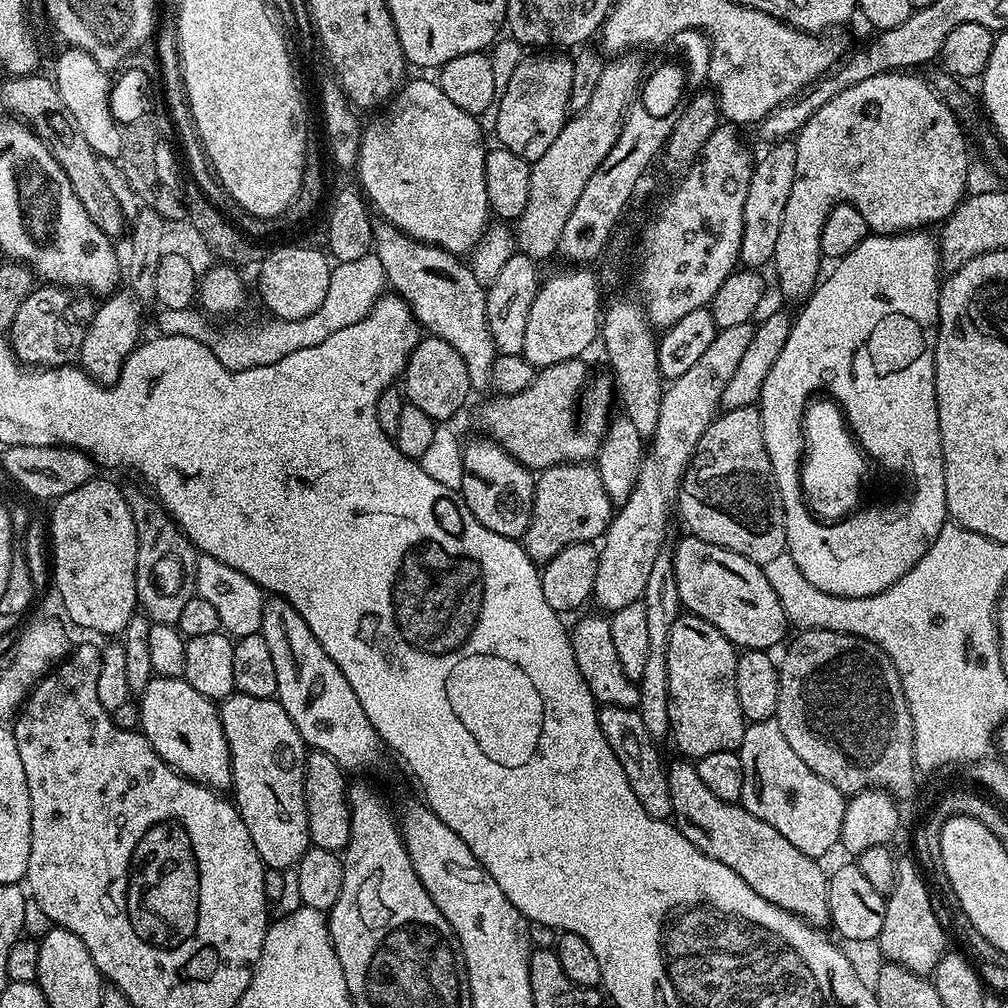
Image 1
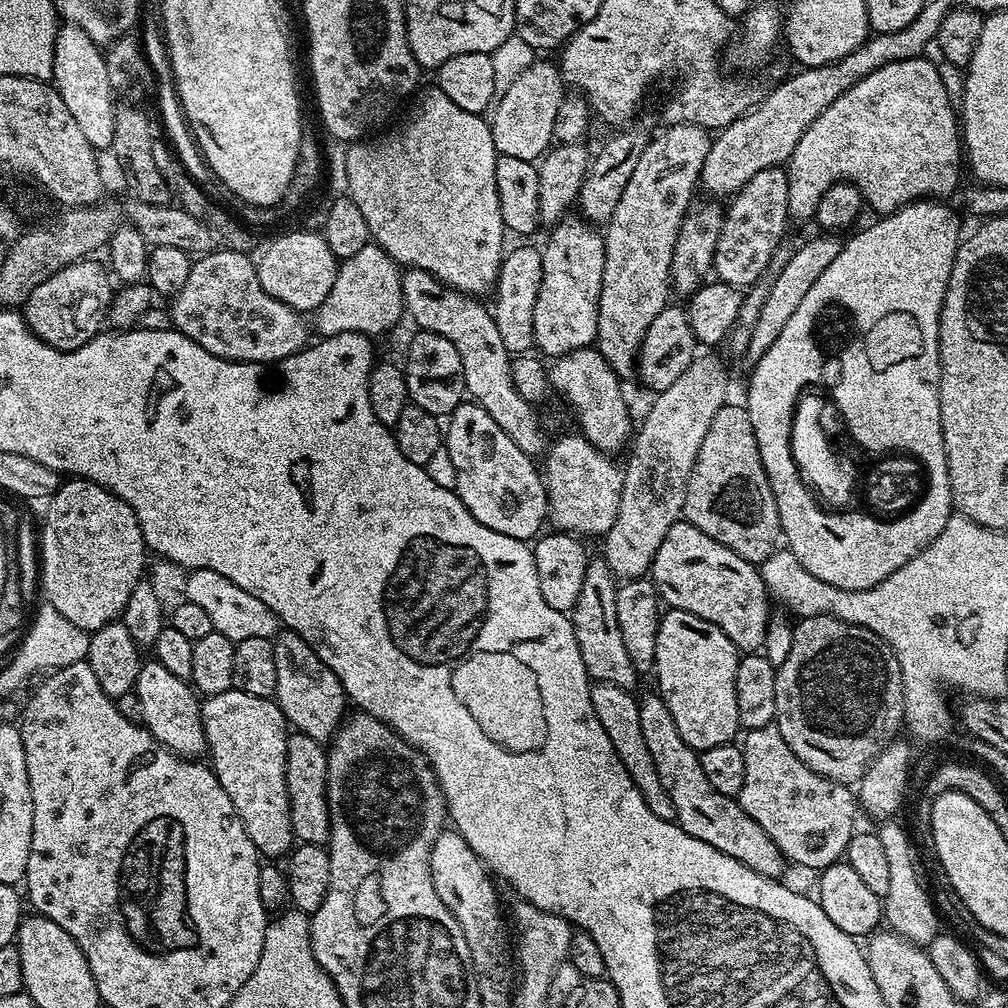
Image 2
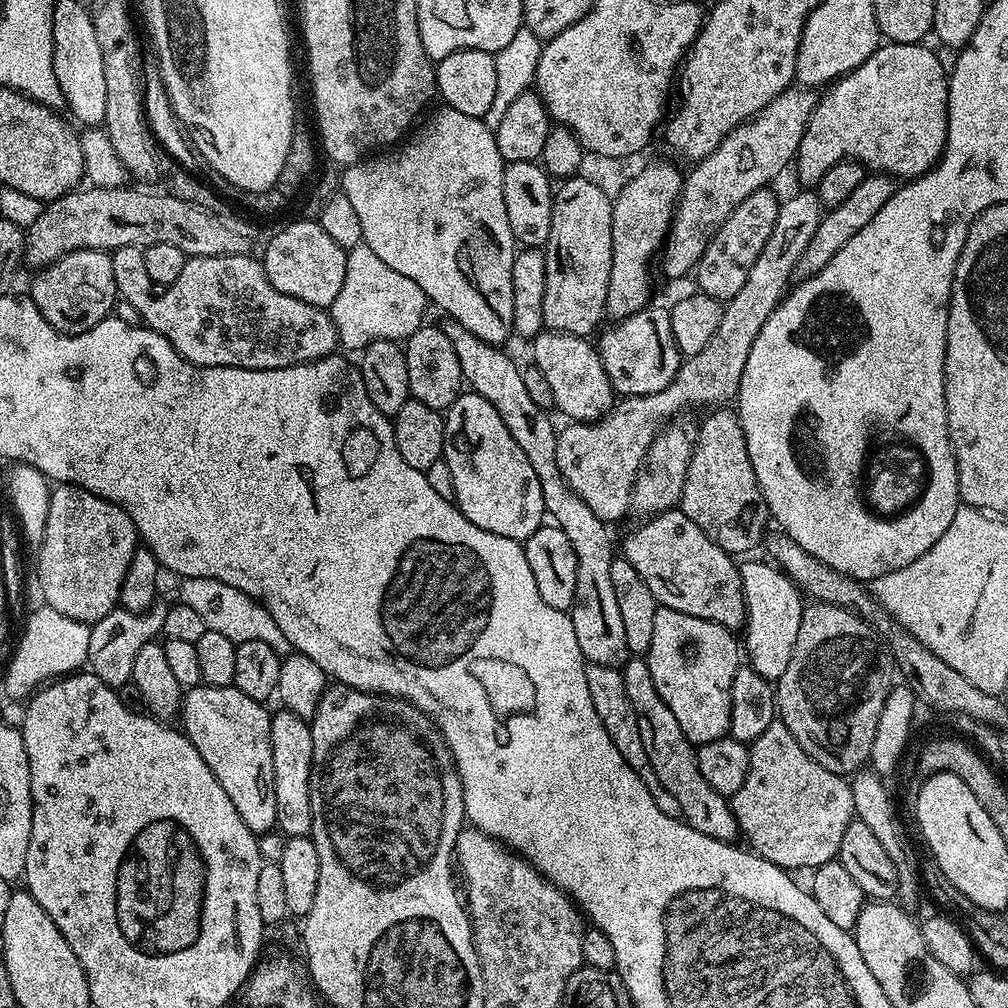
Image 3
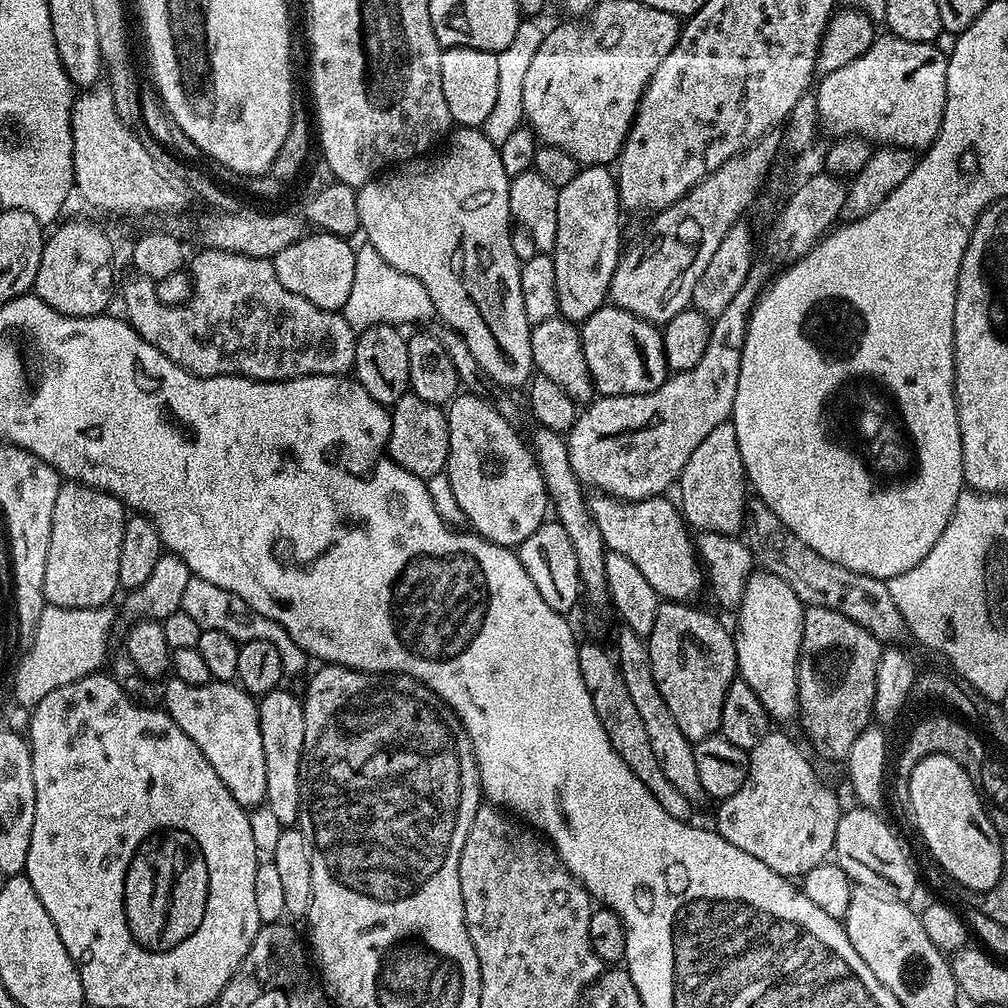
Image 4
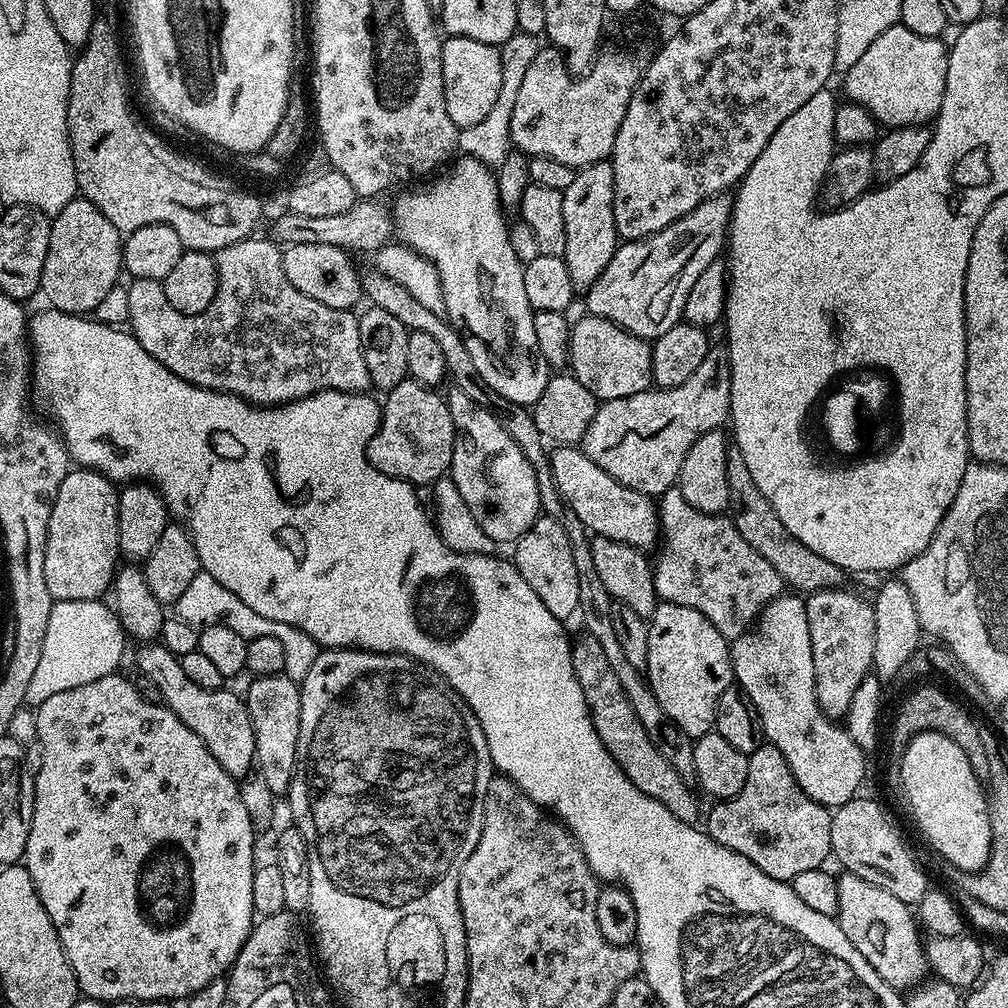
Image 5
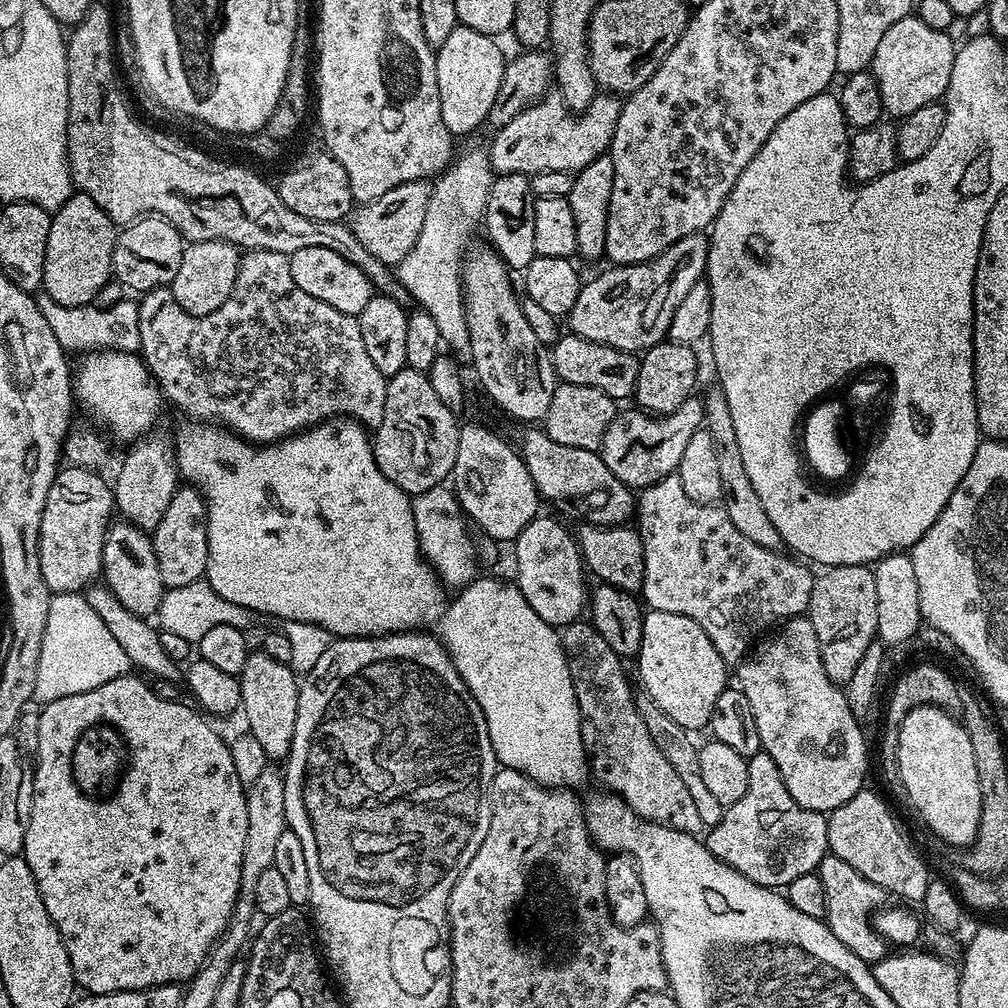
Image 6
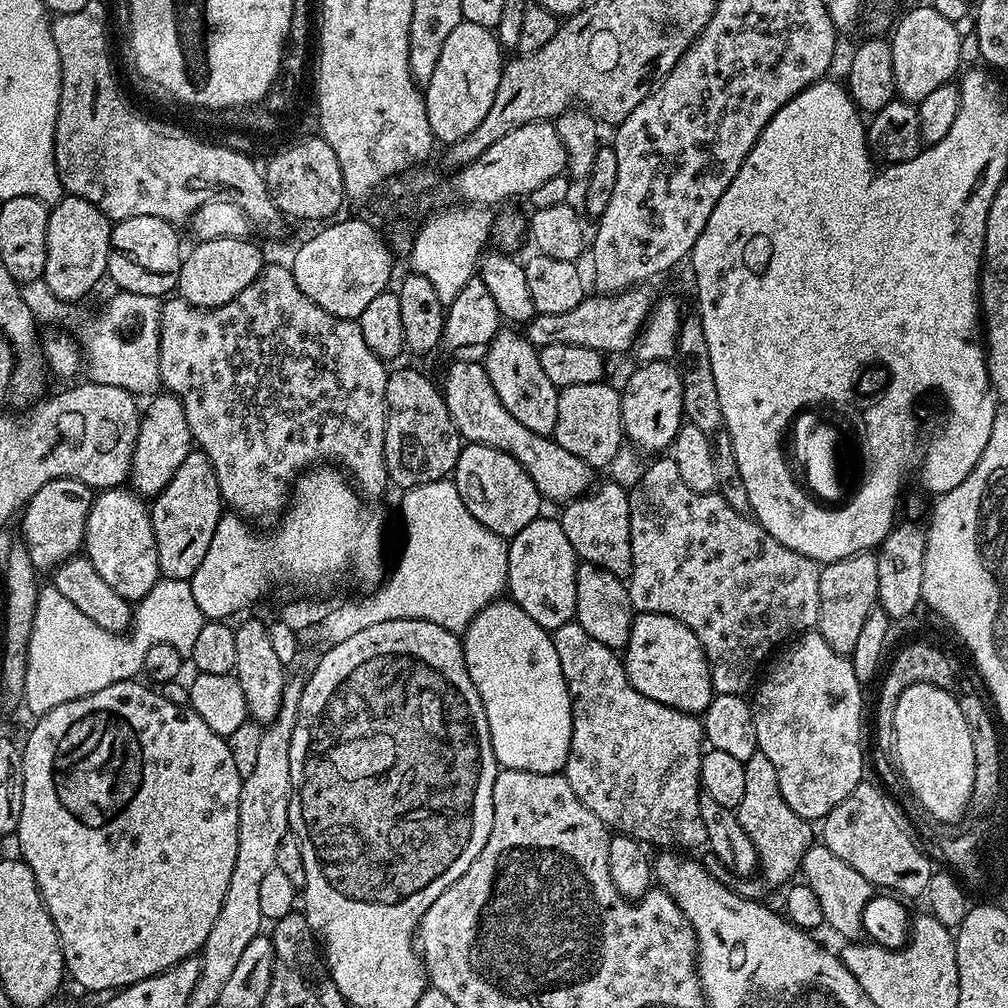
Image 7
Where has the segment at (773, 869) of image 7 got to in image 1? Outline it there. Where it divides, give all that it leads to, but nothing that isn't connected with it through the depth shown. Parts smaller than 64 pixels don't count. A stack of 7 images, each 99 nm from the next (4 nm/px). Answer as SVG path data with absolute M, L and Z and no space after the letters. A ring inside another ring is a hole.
M776 719L753 720L745 727L739 746L742 762L742 794L739 803L766 826L774 826L782 838L798 846L802 854L813 858L824 855L840 843L845 793L838 791L826 778L818 778L786 742L782 726Z

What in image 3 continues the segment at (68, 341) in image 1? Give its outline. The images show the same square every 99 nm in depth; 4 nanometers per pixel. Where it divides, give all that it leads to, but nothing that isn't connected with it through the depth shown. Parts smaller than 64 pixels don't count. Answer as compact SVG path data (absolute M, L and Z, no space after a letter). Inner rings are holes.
M82 248L58 258L48 267L39 269L33 276L36 277L32 280L31 298L38 310L42 310L42 318L46 318L46 322L50 322L50 326L54 326L56 332L65 332L71 336L85 332L98 326L98 322L109 319L110 313L115 309L118 297L114 282L114 266L109 253Z

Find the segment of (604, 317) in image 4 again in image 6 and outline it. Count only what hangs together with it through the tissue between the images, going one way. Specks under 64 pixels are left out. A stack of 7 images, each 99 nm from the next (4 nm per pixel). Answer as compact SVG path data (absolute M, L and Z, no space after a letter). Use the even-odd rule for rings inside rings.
M564 334L551 345L550 355L557 381L602 390L602 394L617 402L623 402L627 396L629 399L636 391L640 362L631 352L623 352L614 346L606 346L598 342L590 342L581 336Z

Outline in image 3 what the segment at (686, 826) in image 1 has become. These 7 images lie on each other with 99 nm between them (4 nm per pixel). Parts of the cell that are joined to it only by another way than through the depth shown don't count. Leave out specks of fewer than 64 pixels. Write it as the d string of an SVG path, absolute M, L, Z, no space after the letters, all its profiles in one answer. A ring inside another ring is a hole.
M630 658L622 666L622 671L626 682L626 698L630 698L630 706L634 706L636 711L638 734L642 734L642 746L646 746L650 766L654 766L658 782L662 782L662 786L666 786L666 790L678 798L684 823L710 838L735 841L740 827L732 813L731 803L718 794L718 790L714 790L706 778L702 778L696 761L696 748L682 734L682 726L678 726L670 706L666 706L658 690L654 690L654 678L650 678L647 659Z

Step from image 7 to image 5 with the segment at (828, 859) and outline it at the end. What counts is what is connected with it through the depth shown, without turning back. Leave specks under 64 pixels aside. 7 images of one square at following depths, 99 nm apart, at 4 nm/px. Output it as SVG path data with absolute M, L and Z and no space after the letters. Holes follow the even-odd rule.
M841 871L838 876L838 914L835 919L839 920L842 934L850 938L854 950L858 950L858 954L862 954L862 958L866 958L866 962L878 970L891 988L911 990L925 983L930 969L924 944L920 940L922 932L913 909L902 902L902 898L894 898L894 894L858 878L853 872Z

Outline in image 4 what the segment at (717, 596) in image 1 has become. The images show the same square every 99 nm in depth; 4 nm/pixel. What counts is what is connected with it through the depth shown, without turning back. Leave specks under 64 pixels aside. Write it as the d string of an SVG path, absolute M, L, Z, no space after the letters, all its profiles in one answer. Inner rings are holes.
M592 494L587 497L588 509L598 522L598 530L607 551L630 558L646 577L646 582L668 602L692 602L705 587L706 572L697 553L693 533L679 507L664 496L649 500L619 500L617 496Z

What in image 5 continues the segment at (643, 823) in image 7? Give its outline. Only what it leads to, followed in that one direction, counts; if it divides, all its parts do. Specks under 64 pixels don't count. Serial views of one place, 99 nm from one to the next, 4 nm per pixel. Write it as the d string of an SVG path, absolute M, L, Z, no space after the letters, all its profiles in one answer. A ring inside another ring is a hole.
M580 634L577 640L575 637L571 641L571 645L574 678L578 678L578 686L582 686L594 730L616 765L624 771L626 778L630 778L630 782L634 782L634 786L638 786L638 790L642 790L642 794L650 794L650 798L662 802L674 818L696 824L702 816L702 808L700 812L700 804L696 801L697 793L689 784L682 782L678 770L658 754L654 742L650 742L646 730L642 730L642 722L638 722L634 706L630 706L618 678L614 678L614 670L610 670L610 661L600 643L590 635Z

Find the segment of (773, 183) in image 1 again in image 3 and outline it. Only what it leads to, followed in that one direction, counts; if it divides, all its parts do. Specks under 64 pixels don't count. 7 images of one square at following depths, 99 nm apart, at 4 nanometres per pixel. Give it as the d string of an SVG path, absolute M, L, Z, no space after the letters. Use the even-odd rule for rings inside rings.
M771 187L754 190L750 198L738 202L734 214L730 214L730 218L726 218L724 225L716 231L694 269L695 287L699 291L710 298L726 302L734 298L738 290L742 290L754 261L758 259L758 254L762 254L762 246L766 246L770 234L774 234L774 222L778 222L778 210L782 200L772 191Z

